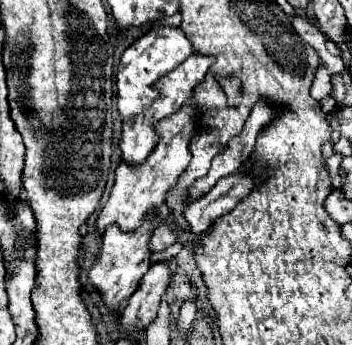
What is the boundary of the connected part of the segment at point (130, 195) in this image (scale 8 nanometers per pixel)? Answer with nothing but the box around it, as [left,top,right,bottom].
[96,100,196,236]

